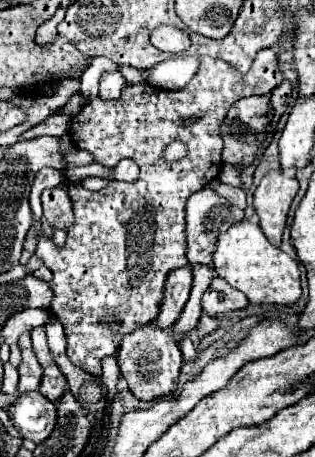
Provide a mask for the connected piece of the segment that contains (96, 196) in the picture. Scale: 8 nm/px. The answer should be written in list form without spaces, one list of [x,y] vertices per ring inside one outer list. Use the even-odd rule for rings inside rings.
[[[262,49],[262,51],[258,51],[258,55],[256,55],[256,59],[254,59],[254,63],[252,63],[252,67],[250,67],[250,71],[248,71],[246,75],[234,71],[234,69],[232,69],[226,61],[222,61],[222,59],[200,57],[200,67],[198,67],[196,75],[194,75],[194,77],[190,79],[190,83],[188,83],[186,87],[182,87],[182,89],[168,91],[168,89],[154,89],[154,87],[150,87],[148,83],[138,83],[138,85],[126,83],[124,89],[122,89],[120,99],[114,99],[114,101],[106,101],[106,99],[100,99],[100,97],[90,99],[90,101],[80,109],[80,113],[72,117],[72,129],[70,129],[72,141],[76,143],[76,147],[88,151],[88,153],[94,157],[96,163],[102,163],[104,167],[116,167],[120,159],[130,157],[130,159],[134,159],[134,161],[138,163],[138,167],[140,167],[140,179],[134,181],[134,183],[122,183],[122,181],[110,179],[108,185],[106,185],[104,189],[100,189],[100,191],[86,191],[86,189],[80,187],[80,185],[74,185],[74,187],[70,189],[70,197],[74,199],[74,225],[68,229],[68,239],[66,239],[66,243],[64,243],[62,247],[58,247],[58,245],[44,233],[40,221],[34,221],[32,227],[30,227],[30,229],[36,231],[36,241],[38,241],[38,243],[36,243],[36,257],[40,257],[40,259],[44,261],[44,265],[46,265],[46,267],[52,271],[52,275],[54,275],[52,281],[48,283],[50,289],[52,289],[52,293],[54,293],[52,305],[50,305],[50,313],[52,313],[52,315],[62,323],[62,327],[64,327],[64,333],[66,333],[66,339],[68,339],[68,357],[70,357],[70,361],[72,361],[76,367],[88,371],[88,373],[94,375],[94,377],[100,377],[100,373],[102,373],[102,371],[100,371],[100,361],[117,353],[120,337],[122,337],[124,333],[134,331],[134,327],[138,327],[138,325],[142,325],[142,323],[150,323],[150,321],[154,321],[154,319],[158,317],[160,305],[162,305],[162,299],[164,299],[164,285],[166,285],[168,273],[170,273],[172,269],[176,269],[176,267],[188,265],[188,261],[186,261],[186,233],[184,233],[184,207],[186,207],[186,199],[188,199],[194,191],[200,191],[206,183],[210,183],[210,181],[220,173],[220,169],[222,169],[222,161],[220,161],[222,141],[220,141],[220,131],[218,131],[218,127],[220,127],[222,119],[226,117],[226,111],[230,109],[230,105],[232,105],[234,101],[238,101],[238,99],[242,99],[242,97],[248,97],[248,95],[266,95],[266,93],[270,93],[274,85],[282,83],[282,79],[284,79],[284,77],[282,77],[282,73],[278,71],[276,55],[274,55],[272,49]],[[190,115],[194,115],[196,121],[194,121],[192,127],[184,127],[182,121],[184,121],[186,117],[190,117]],[[172,141],[190,141],[190,151],[188,151],[188,155],[186,155],[184,159],[178,159],[178,161],[166,161],[166,159],[164,159],[164,149],[166,149]]]

